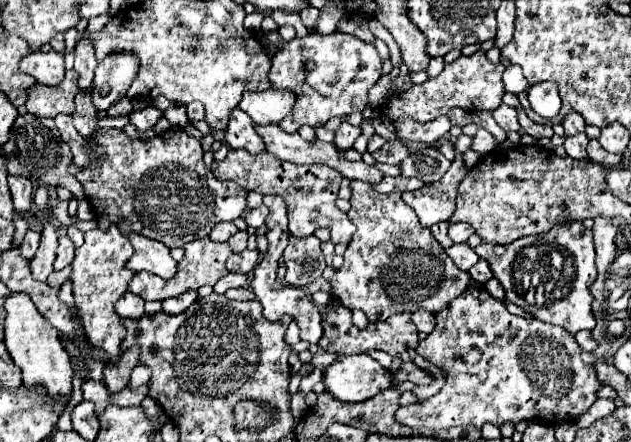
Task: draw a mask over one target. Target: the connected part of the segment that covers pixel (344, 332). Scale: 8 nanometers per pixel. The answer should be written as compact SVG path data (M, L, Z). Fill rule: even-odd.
M326 306L326 308L322 308L322 326L324 326L324 334L318 342L318 346L326 352L340 354L340 356L364 354L368 350L382 350L390 356L396 356L396 354L402 354L408 348L414 348L418 344L418 330L412 324L408 312L394 314L386 322L374 322L374 324L368 324L364 330L360 330L352 324L350 310L346 310L344 306L340 306L340 308L328 308Z

